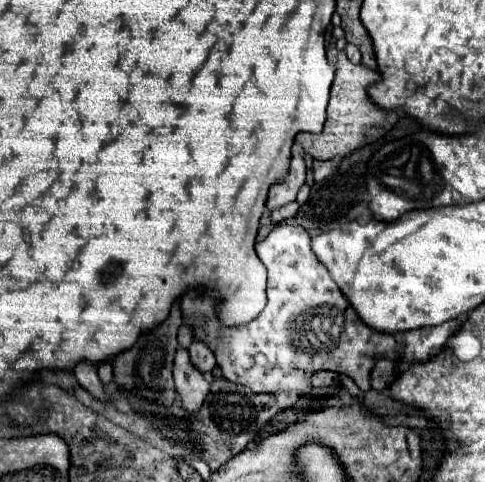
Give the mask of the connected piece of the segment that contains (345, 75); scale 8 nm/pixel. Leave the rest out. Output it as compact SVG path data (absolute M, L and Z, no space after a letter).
M343 51L337 55L337 71L335 81L331 85L331 99L327 105L327 121L319 135L299 133L297 143L303 147L307 155L313 159L331 159L335 155L349 155L359 147L365 147L369 143L375 143L379 137L383 137L395 123L397 123L397 111L393 109L381 109L375 105L367 93L369 85L381 81L381 73L367 69L365 65L353 65Z

